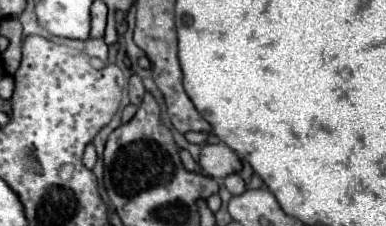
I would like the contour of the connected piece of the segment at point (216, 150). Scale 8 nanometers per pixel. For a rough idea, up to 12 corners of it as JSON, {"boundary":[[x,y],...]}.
{"boundary":[[224,143],[204,145],[200,167],[214,179],[240,173],[238,155]]}

